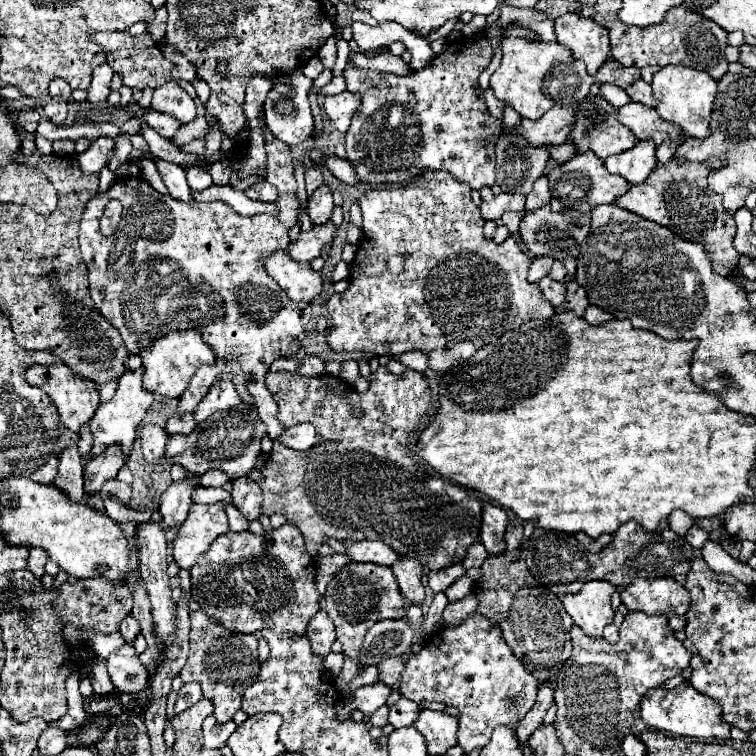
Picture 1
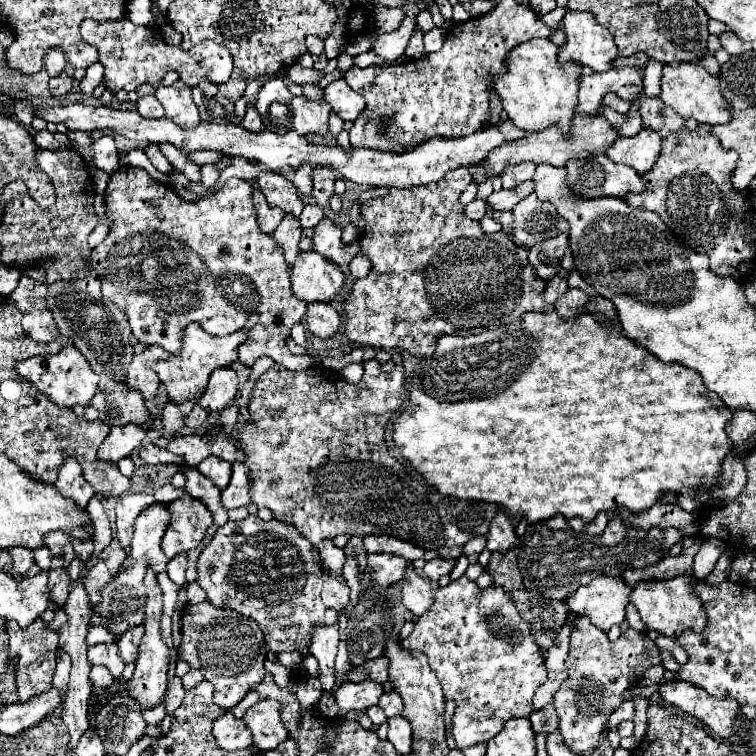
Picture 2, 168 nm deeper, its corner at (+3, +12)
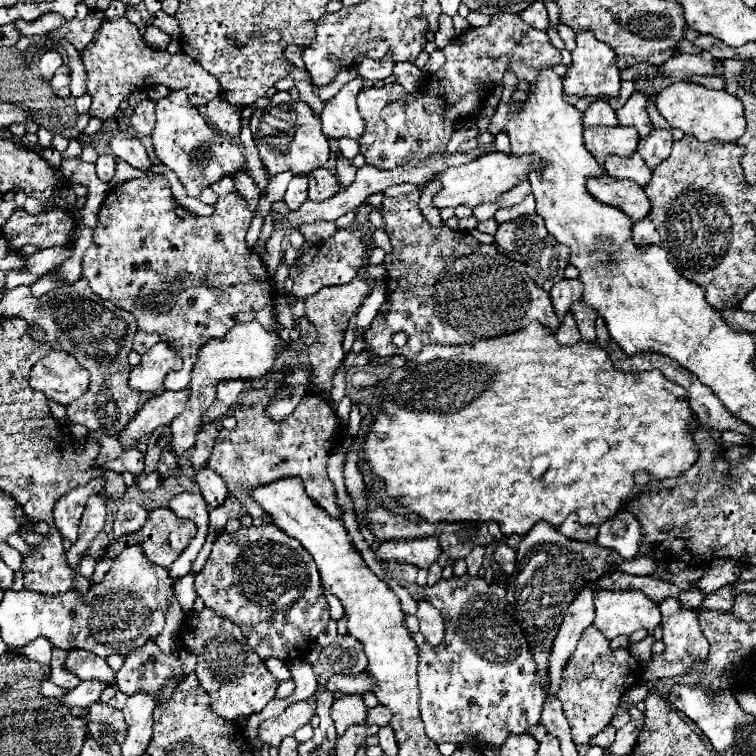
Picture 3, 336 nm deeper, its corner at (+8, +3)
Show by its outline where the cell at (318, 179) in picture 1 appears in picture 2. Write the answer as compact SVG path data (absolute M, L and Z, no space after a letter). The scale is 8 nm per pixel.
M301 164L295 170L293 184L295 184L295 188L297 188L297 192L301 196L309 196L311 194L311 174L313 174L313 166L309 166L309 164Z

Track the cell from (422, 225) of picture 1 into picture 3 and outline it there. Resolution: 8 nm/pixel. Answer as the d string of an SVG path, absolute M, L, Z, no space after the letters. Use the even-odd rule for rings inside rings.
M412 191L410 195L404 197L384 199L384 211L382 211L384 231L390 235L392 241L392 253L388 253L384 259L386 301L390 309L386 315L378 313L372 325L366 331L362 331L368 353L372 353L374 357L402 355L408 361L412 361L412 357L416 357L416 353L420 353L424 345L430 343L460 345L474 339L514 333L526 327L530 321L538 321L550 327L552 331L558 329L560 319L554 313L550 295L528 277L524 263L512 261L506 253L500 253L496 245L478 243L466 231L454 231L446 225L432 227L422 215L422 209L418 207L418 199L420 199L420 191ZM398 331L404 331L408 337L404 347L396 347L392 343L392 337Z

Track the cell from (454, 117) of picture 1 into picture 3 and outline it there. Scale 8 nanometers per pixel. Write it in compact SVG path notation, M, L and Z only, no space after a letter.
M510 13L492 15L492 23L486 27L470 27L442 51L446 55L444 67L430 75L414 93L408 93L400 83L384 83L358 93L358 109L366 123L358 143L366 165L394 169L444 153L454 131L480 111L490 89L504 87L504 73L508 69L520 75L520 79L534 83L536 69L554 67L562 61L546 31L532 29L520 15Z

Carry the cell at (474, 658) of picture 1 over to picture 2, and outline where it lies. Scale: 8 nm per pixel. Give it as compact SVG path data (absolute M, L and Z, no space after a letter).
M467 576L435 592L433 612L415 622L403 648L419 650L429 658L445 700L455 702L453 738L461 750L491 740L511 718L529 718L533 694L547 678L545 658L533 640L531 626L519 616L505 588L479 588Z

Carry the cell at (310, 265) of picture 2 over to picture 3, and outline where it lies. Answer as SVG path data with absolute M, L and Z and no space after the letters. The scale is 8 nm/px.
M356 277L348 285L334 285L334 287L328 285L328 287L320 289L320 293L306 297L306 317L318 329L318 341L310 347L310 365L312 365L312 371L316 373L314 389L318 389L320 393L328 393L332 389L332 375L344 359L342 337L348 327L348 319L356 313L356 309L362 305L362 301L366 299L368 293L370 293L370 285L366 283L366 279Z

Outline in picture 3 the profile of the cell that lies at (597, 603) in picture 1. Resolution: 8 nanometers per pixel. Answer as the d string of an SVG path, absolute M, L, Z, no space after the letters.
M594 589L594 603L594 627L604 633L606 639L630 635L638 629L652 631L660 623L658 603L650 601L640 591Z

